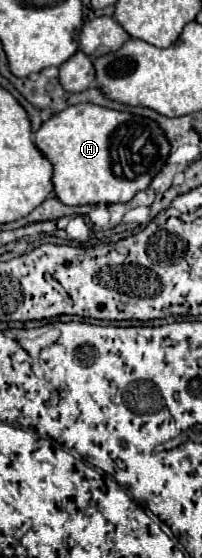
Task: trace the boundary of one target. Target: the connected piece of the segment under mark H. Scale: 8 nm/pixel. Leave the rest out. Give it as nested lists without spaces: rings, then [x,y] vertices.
[[[92,103],[72,105],[60,113],[54,113],[34,133],[34,145],[52,163],[54,195],[64,205],[126,203],[136,195],[136,191],[142,191],[150,185],[150,181],[164,167],[170,155],[170,145],[162,129],[154,121],[138,117],[138,115],[130,115],[124,111],[92,105]]]

